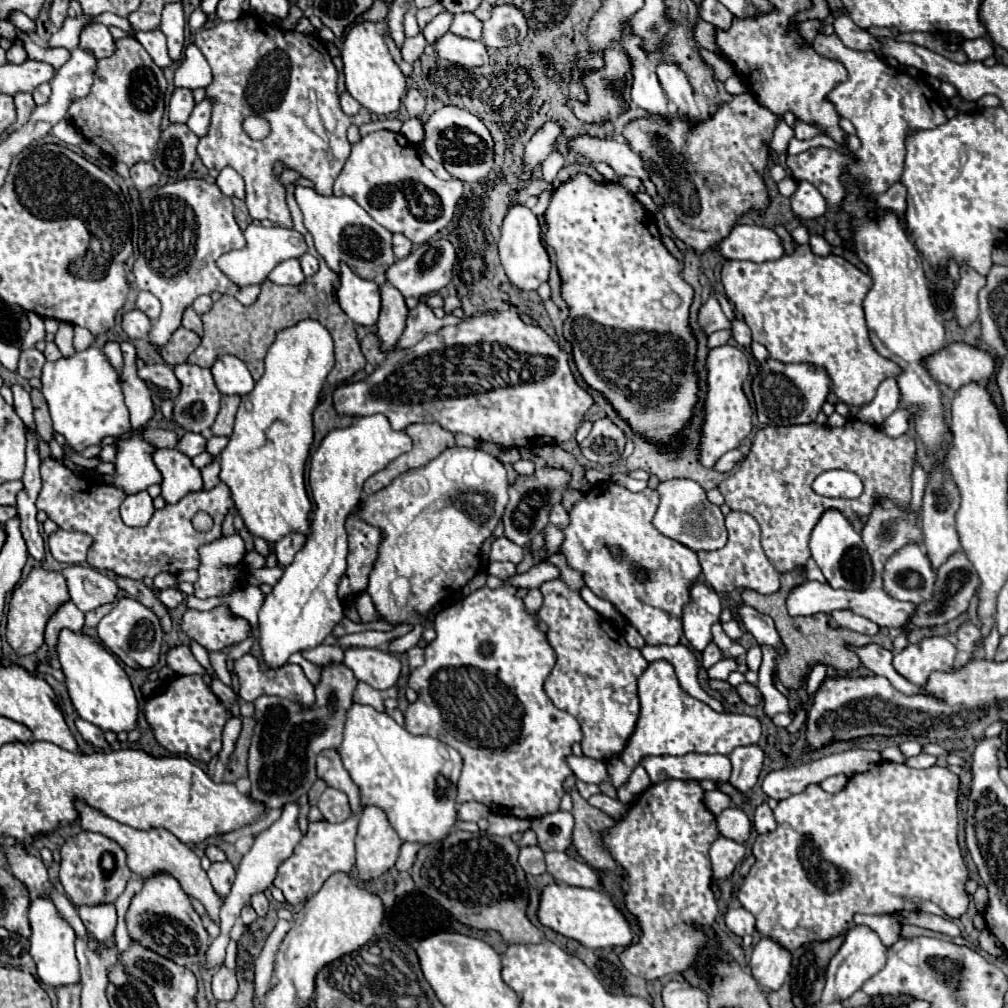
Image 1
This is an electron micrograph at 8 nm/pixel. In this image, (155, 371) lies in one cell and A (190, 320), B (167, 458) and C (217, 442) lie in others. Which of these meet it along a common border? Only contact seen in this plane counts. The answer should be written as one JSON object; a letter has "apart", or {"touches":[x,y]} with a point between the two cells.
{"A":"apart","B":"apart","C":"apart"}

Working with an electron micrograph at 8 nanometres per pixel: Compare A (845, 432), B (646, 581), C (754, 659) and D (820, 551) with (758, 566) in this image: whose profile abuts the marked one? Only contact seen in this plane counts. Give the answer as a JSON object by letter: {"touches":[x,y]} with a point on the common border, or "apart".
{"A":{"touches":[760,539]},"B":{"touches":[699,565]},"C":"apart","D":"apart"}

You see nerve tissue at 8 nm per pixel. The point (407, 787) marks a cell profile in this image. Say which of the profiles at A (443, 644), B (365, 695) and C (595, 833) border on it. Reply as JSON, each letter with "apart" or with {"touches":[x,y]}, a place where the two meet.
{"A":{"touches":[450,747]},"B":{"touches":[369,705]},"C":"apart"}

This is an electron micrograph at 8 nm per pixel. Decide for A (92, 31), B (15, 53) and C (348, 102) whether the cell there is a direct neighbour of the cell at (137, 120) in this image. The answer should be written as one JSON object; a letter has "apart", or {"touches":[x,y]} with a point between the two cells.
{"A":{"touches":[113,53]},"B":"apart","C":"apart"}

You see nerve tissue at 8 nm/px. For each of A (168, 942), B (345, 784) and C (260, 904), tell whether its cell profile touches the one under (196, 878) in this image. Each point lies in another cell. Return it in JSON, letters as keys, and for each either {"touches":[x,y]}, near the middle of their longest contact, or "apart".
{"A":{"touches":[174,877]},"B":"apart","C":"apart"}

